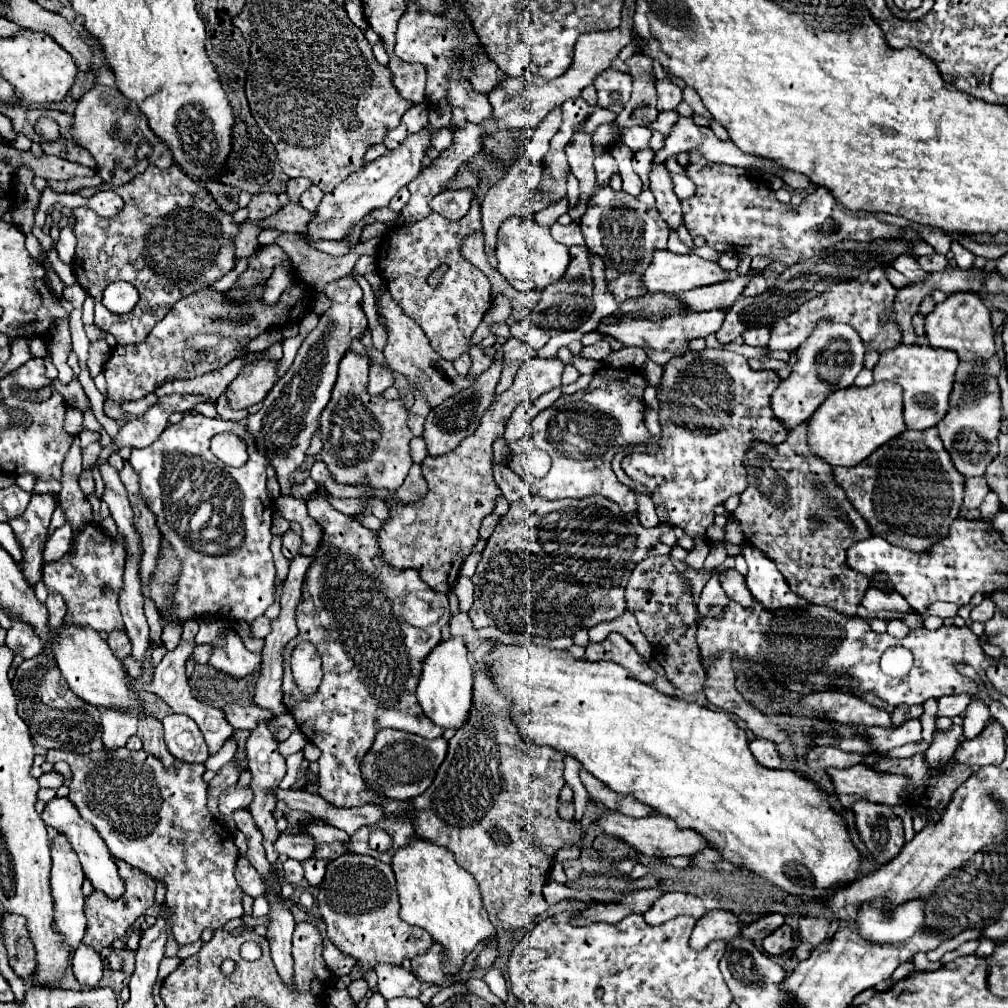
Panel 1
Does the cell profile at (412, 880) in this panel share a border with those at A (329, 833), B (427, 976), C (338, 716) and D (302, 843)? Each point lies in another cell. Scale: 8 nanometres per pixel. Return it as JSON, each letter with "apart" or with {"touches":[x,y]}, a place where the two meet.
{"A":"apart","B":{"touches":[463,961]},"C":{"touches":[401,847]},"D":"apart"}

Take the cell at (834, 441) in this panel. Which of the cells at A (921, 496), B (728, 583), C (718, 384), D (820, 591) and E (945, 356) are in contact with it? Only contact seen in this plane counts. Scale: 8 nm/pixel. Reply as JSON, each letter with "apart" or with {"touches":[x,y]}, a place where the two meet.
{"A":{"touches":[872,452]},"B":"apart","C":"apart","D":{"touches":[812,451]},"E":{"touches":[902,398]}}

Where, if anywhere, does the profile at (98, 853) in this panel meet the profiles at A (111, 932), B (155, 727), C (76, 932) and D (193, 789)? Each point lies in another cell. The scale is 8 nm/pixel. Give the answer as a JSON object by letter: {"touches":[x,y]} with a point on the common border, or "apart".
{"A":{"touches":[122,881]},"B":"apart","C":{"touches":[73,850]},"D":{"touches":[92,825]}}

